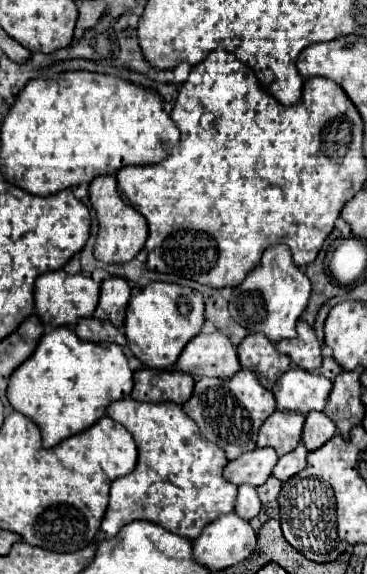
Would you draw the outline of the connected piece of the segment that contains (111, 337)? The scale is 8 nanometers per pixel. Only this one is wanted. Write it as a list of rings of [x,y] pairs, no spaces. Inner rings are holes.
[[[94,317],[80,319],[76,325],[76,335],[82,341],[98,341],[98,343],[116,343],[120,347],[126,345],[126,337],[110,323],[110,321],[98,321]]]

